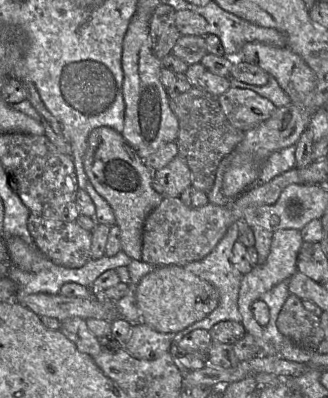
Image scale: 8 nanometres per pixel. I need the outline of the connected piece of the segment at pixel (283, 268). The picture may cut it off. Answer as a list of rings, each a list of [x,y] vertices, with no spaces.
[[[283,229],[273,232],[270,254],[266,261],[257,264],[249,273],[242,276],[238,297],[238,309],[242,317],[242,324],[246,334],[254,337],[264,356],[278,356],[278,350],[268,337],[265,328],[255,320],[251,310],[252,304],[260,299],[264,293],[282,281],[290,279],[297,272],[297,256],[302,243],[303,239],[300,230]]]

